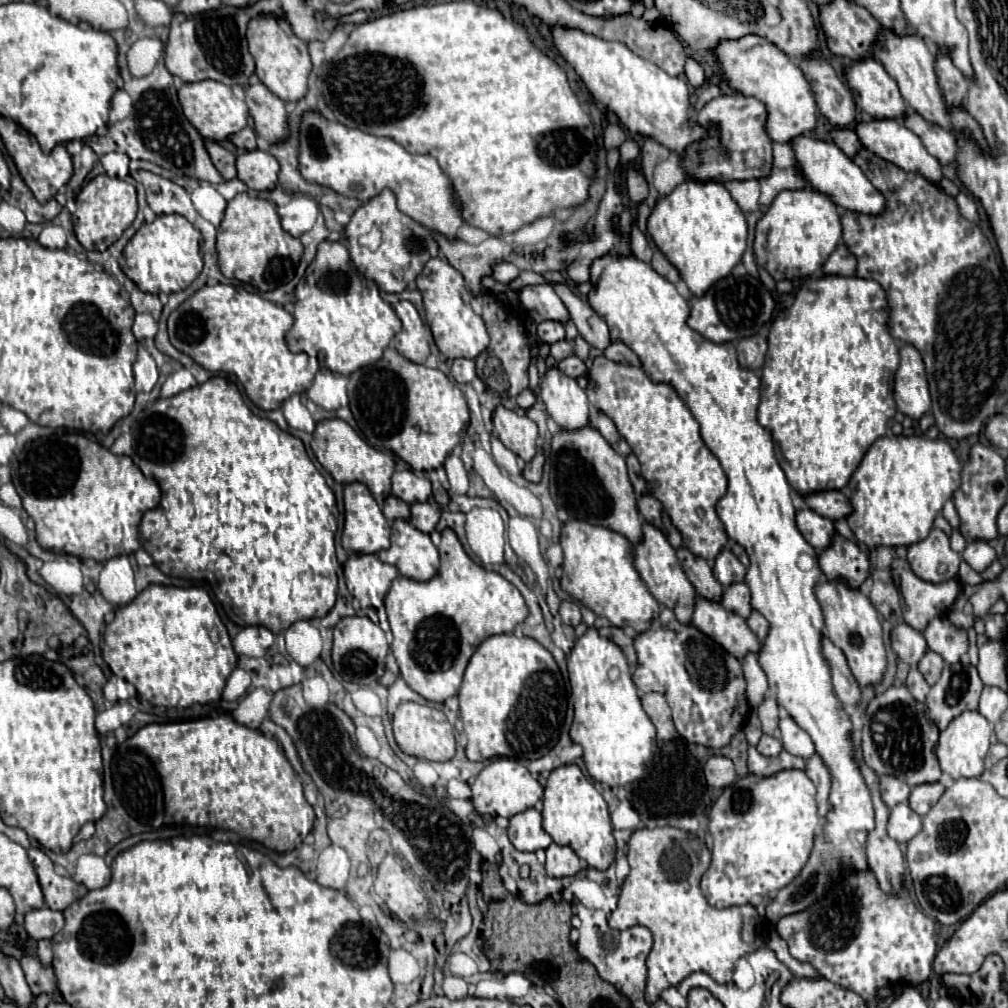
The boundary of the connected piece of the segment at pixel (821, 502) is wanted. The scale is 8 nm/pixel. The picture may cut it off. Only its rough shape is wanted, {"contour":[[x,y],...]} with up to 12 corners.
{"contour":[[814,491],[804,501],[832,521],[852,511],[844,491]]}

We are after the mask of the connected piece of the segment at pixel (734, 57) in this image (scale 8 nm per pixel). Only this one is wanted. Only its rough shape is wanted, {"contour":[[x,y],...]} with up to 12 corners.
{"contour":[[762,37],[718,45],[728,85],[766,105],[772,141],[816,129],[802,69]]}

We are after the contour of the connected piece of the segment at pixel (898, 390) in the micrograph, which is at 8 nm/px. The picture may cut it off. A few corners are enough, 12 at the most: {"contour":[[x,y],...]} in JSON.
{"contour":[[900,345],[894,399],[900,413],[930,413],[922,355]]}

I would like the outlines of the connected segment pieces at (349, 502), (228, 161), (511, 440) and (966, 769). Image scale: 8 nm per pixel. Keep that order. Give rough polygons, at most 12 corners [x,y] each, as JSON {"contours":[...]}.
{"contours":[[[362,483],[344,487],[342,547],[376,555],[390,521]],[[206,141],[214,167],[224,179],[236,177],[236,155]],[[494,411],[496,437],[522,461],[536,455],[538,427],[524,413]],[[962,713],[940,733],[940,769],[978,779],[992,725]]]}

